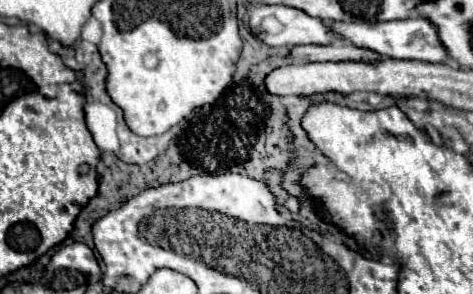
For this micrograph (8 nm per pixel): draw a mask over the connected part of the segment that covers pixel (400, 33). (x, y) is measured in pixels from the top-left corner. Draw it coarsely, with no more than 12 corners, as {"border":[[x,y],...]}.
{"border":[[337,22],[351,44],[385,58],[449,62],[435,24]]}

